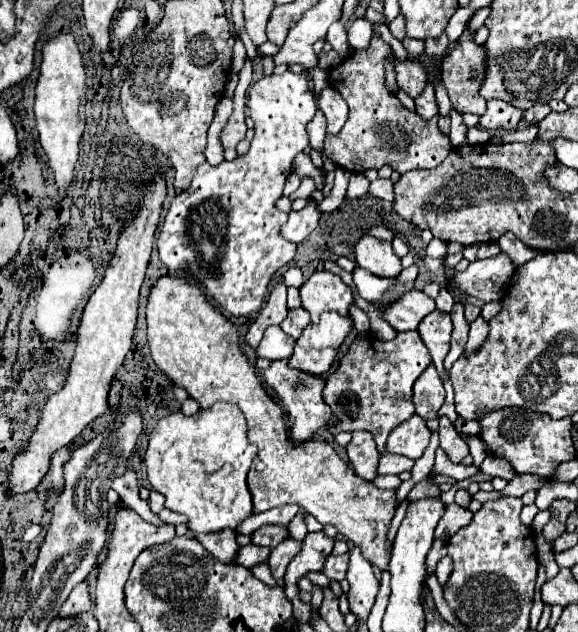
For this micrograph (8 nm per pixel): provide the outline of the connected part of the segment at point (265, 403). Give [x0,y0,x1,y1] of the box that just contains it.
[146,275,398,569]

